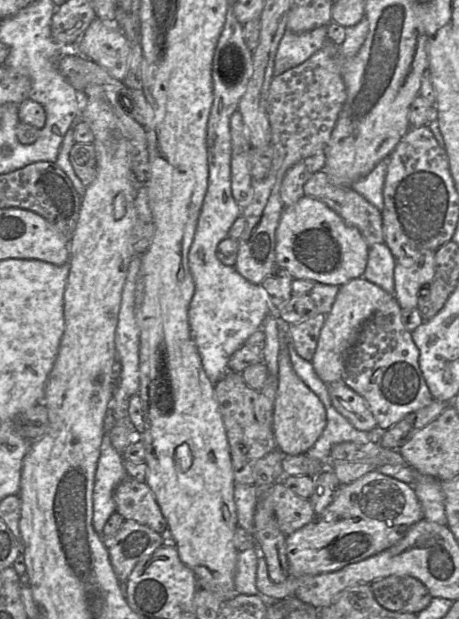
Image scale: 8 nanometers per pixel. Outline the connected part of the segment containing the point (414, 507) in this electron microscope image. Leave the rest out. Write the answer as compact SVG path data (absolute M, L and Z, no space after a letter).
M371 471L350 484L341 485L332 503L311 522L286 536L288 577L282 583L274 583L268 574L265 558L259 555L256 586L260 593L275 599L294 597L302 577L334 572L343 567L360 562L393 546L403 538L411 526L424 519L422 506L412 485L386 476L379 471Z

